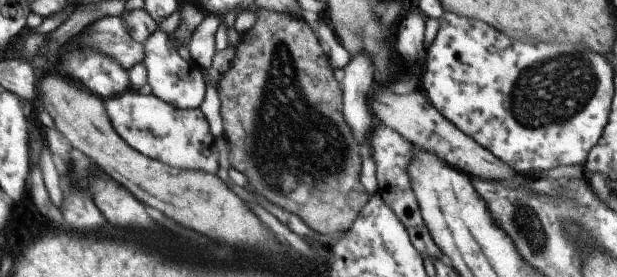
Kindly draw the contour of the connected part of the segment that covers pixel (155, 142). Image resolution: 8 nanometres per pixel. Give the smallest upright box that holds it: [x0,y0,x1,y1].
[106,92,219,174]

